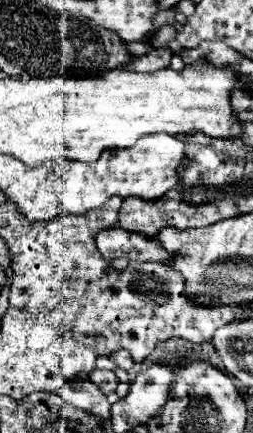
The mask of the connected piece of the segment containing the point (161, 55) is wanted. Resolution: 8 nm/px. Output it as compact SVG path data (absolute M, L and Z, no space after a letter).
M157 48L157 50L153 50L149 56L135 58L135 60L129 62L125 68L127 68L127 70L137 70L137 72L157 72L157 70L169 66L171 56L173 56L171 48Z

